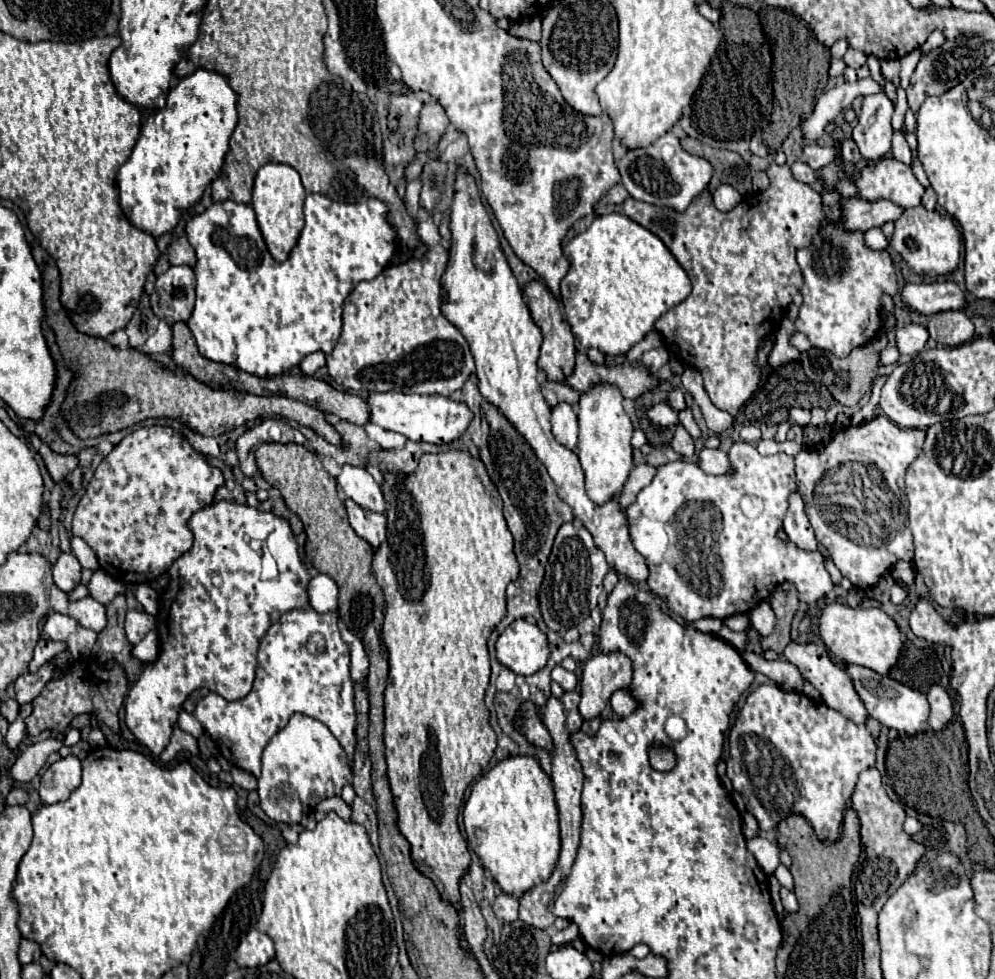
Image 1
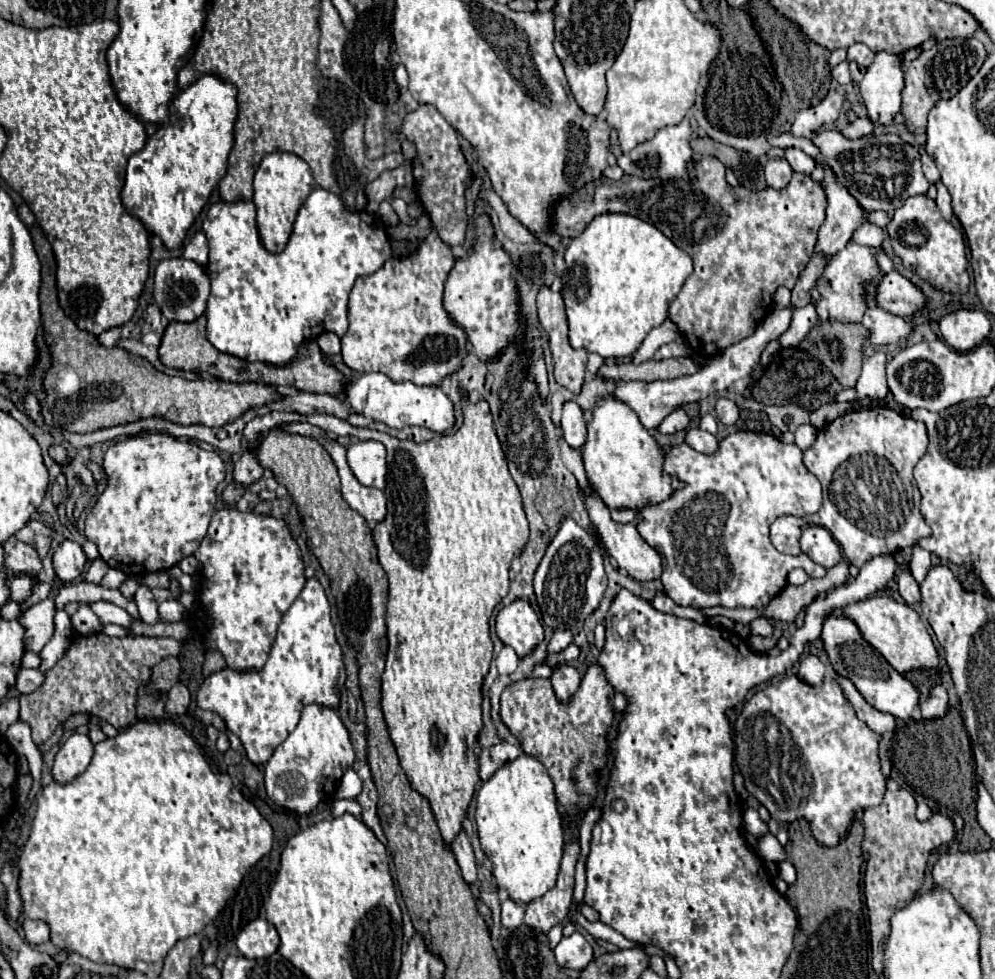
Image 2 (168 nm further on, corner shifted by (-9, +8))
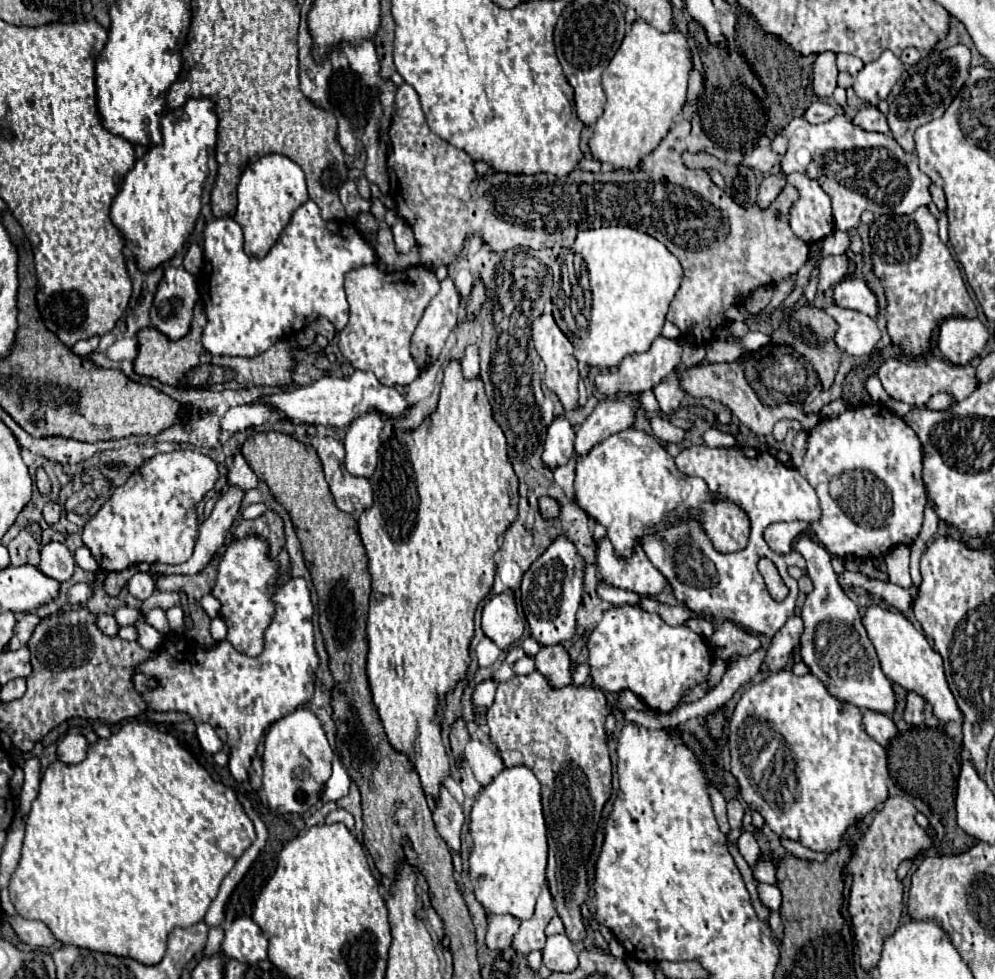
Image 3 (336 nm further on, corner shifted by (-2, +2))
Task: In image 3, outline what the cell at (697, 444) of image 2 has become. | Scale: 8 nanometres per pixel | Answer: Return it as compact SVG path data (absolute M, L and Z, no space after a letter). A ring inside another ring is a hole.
M655 416L655 418L649 418L649 424L653 428L653 434L659 440L665 440L665 442L681 442L685 438L685 432L681 428L673 426L667 418Z

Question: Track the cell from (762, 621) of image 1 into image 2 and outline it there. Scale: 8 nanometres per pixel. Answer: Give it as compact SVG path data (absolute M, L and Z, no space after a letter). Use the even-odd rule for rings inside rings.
M764 616L750 622L750 628L752 628L752 634L760 634L760 636L770 636L772 634L772 622Z

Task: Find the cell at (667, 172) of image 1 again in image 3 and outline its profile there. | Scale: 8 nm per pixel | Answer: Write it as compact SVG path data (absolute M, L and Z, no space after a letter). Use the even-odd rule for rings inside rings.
M693 68L691 76L689 76L689 94L687 94L687 100L693 102L697 98L697 94L701 92L701 88L703 88L703 74L697 68Z

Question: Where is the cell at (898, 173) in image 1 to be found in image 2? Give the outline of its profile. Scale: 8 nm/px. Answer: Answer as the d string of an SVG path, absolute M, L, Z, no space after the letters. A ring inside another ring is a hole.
M826 128L814 136L814 144L820 148L824 160L836 172L838 180L864 210L896 210L906 202L906 198L926 194L930 186L922 172L916 148L902 142L896 134L872 134L860 140L848 140L838 130Z

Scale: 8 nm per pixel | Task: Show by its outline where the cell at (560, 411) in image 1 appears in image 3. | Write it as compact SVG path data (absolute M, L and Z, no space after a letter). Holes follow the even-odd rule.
M565 416L555 418L547 430L547 440L543 446L545 448L543 464L547 464L547 468L551 468L551 470L567 464L573 456L573 442L575 442L575 432L573 432L569 420Z

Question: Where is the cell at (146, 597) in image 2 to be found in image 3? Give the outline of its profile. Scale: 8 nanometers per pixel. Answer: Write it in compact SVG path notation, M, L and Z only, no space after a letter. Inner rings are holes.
M137 572L131 580L129 580L129 592L133 596L137 596L139 600L145 600L151 596L151 592L155 590L155 580L149 572Z

